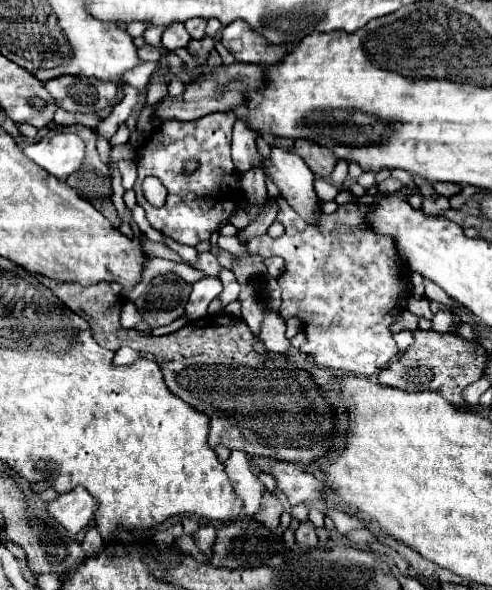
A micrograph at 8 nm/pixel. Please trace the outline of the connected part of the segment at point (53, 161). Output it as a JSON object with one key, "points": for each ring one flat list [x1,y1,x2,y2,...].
{"points":[[54,134,26,146,24,154,52,176,66,180,82,166,84,142,78,134]]}

